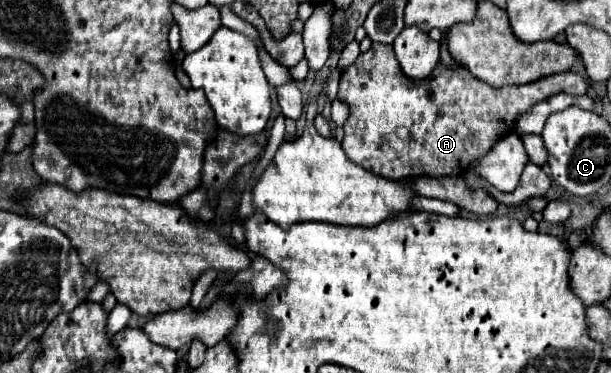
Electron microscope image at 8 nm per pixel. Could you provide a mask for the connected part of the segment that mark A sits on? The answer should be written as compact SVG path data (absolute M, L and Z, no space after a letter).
M373 42L371 48L365 54L359 54L359 58L351 66L347 66L341 74L337 98L349 108L349 118L343 124L345 138L341 146L353 162L361 164L363 168L371 168L373 172L379 174L383 172L385 178L413 180L419 176L433 176L433 178L461 176L475 164L477 158L485 156L491 150L491 146L509 132L509 126L503 118L513 118L513 128L515 128L515 120L533 104L557 92L583 96L587 94L587 90L589 90L589 80L575 72L551 74L523 86L493 88L481 82L479 78L475 78L467 68L453 70L443 64L439 64L429 78L411 80L401 72L393 48Z

